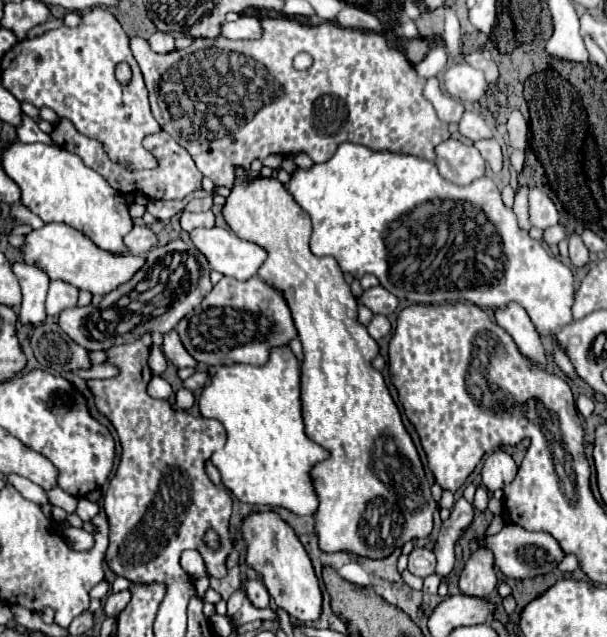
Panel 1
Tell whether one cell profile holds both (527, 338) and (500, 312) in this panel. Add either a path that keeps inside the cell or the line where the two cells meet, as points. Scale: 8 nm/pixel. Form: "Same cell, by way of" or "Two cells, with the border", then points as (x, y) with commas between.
Same cell, by way of (512, 326)

